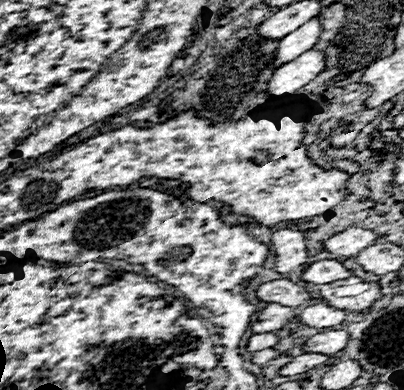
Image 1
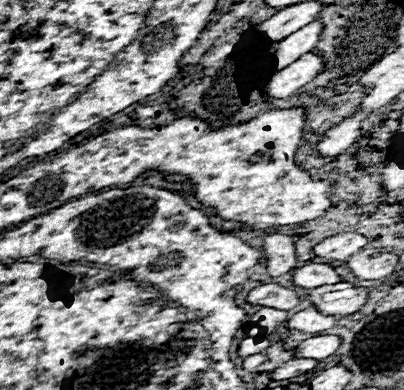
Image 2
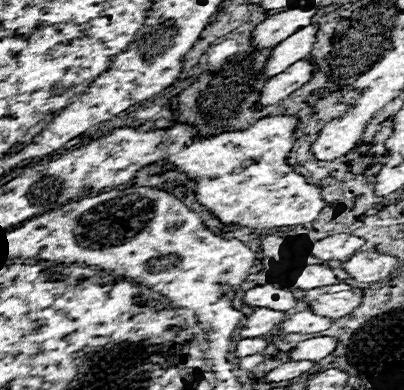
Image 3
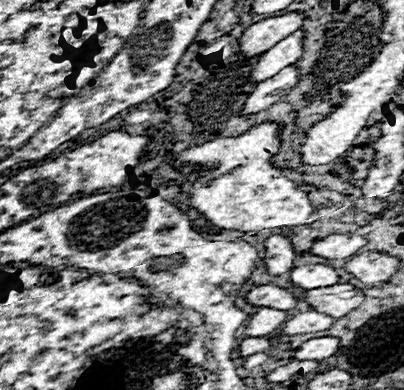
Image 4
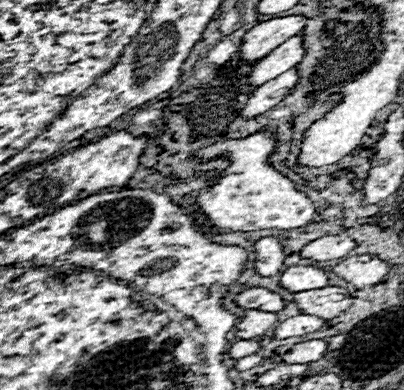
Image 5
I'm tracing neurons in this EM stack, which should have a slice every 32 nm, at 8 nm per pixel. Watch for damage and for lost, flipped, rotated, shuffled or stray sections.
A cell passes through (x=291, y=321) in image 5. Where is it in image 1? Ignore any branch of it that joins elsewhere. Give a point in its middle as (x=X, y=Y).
(x=322, y=316)

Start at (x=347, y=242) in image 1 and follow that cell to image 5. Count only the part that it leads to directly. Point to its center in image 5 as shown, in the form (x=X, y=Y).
(x=331, y=247)

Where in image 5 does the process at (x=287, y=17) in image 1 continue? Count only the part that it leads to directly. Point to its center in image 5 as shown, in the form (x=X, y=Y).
(x=259, y=43)

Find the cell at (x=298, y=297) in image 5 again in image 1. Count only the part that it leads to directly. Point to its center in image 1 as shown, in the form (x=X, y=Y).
(x=353, y=295)

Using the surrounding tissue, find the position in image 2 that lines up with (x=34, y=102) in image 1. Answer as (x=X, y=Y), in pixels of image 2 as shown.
(x=40, y=99)

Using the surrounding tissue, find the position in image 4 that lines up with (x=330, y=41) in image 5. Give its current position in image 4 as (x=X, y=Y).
(x=324, y=43)

